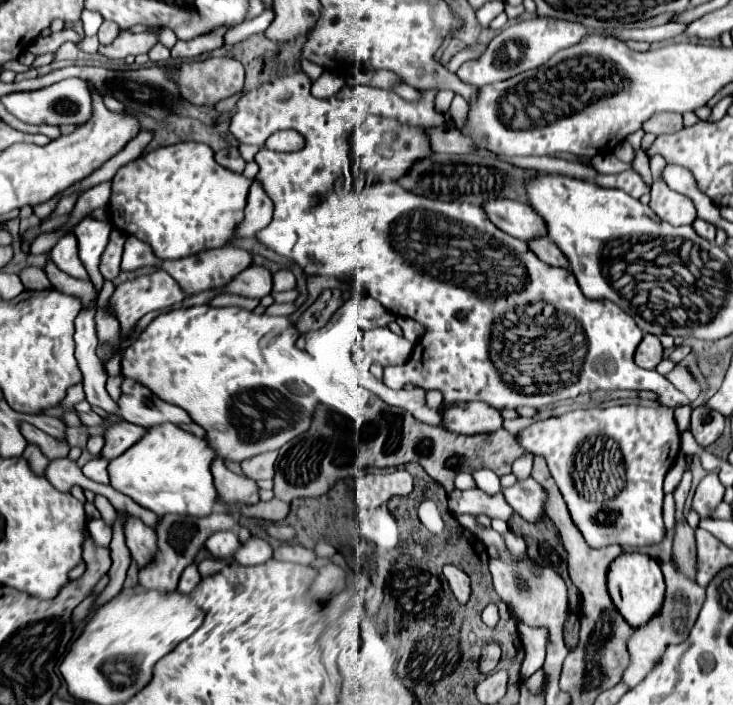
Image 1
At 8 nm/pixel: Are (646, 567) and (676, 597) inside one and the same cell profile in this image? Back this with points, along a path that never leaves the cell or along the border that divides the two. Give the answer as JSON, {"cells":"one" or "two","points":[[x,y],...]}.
{"cells":"two","points":[[636,628],[644,627],[650,624],[655,617],[658,617],[663,608],[663,603],[666,601],[666,581],[661,565]]}

